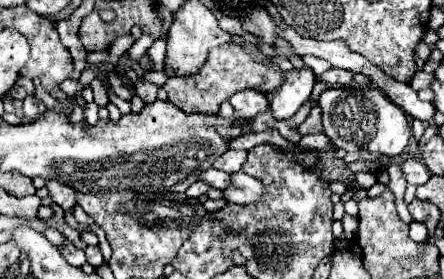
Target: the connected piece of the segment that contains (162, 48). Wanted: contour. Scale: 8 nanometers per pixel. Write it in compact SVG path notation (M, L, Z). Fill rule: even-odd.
M158 39L152 47L150 47L150 57L154 61L154 71L162 71L162 61L166 55L166 39Z

